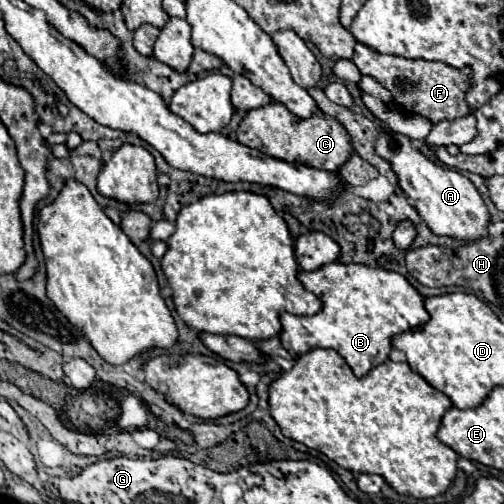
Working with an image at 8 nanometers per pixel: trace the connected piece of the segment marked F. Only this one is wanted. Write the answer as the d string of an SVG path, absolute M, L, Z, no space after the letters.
M365 44L355 46L355 56L353 62L357 64L361 74L373 76L377 82L381 82L391 94L393 102L403 106L411 114L427 116L431 122L441 122L441 120L453 120L459 116L471 114L471 108L465 100L467 92L471 90L471 68L453 68L445 62L429 62L429 60L407 60L401 56L387 56L379 54Z

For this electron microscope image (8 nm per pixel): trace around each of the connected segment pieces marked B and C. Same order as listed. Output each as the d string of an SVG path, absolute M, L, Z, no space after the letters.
M333 262L313 272L299 272L299 282L305 290L313 292L323 302L323 308L313 316L295 316L283 312L281 320L281 346L293 354L305 354L311 348L335 350L355 376L365 376L371 368L383 364L391 352L391 338L405 330L411 330L429 320L423 308L421 294L407 282L405 276L373 268L365 264L341 264Z
M271 102L263 108L249 110L237 128L237 140L249 148L257 148L271 158L279 158L285 162L299 162L305 166L313 166L319 170L335 172L339 170L347 158L353 154L351 136L345 126L321 112L313 114L311 118L297 118L293 112L287 110L281 102Z

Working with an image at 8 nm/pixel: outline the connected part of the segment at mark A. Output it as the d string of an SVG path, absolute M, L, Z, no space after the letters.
M381 130L375 138L375 152L377 156L381 156L391 164L393 172L399 178L399 188L409 196L419 216L427 222L427 226L435 234L451 236L459 240L479 240L487 236L489 212L477 188L471 184L467 176L431 160L427 154L417 150L411 144L411 138L405 134Z

